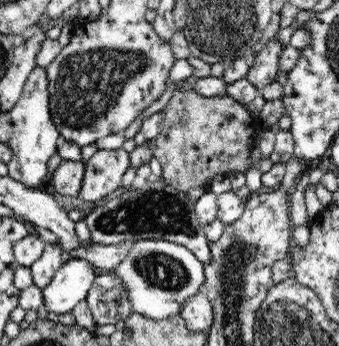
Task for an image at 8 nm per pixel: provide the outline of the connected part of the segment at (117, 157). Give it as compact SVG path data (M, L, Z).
M123 148L98 149L84 161L84 176L77 197L86 202L93 202L114 192L118 186L123 186L122 174L130 165L129 152Z

